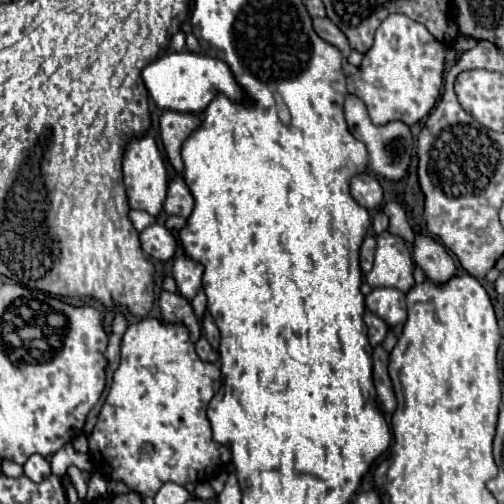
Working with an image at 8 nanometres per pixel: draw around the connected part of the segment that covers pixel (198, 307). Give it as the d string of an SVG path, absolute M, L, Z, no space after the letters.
M203 290L191 300L191 306L193 306L193 310L195 310L195 316L199 318L199 324L203 324L203 314L205 314L205 304L207 304L207 298L205 298L205 294L203 294Z

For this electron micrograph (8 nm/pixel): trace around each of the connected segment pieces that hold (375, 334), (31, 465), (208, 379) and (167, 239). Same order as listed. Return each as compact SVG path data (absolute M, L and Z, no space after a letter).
M365 312L365 324L367 324L367 328L369 328L369 344L375 348L377 344L381 344L383 342L383 338L385 338L385 334L387 334L387 324L379 318L379 316L375 316L373 312Z
M31 454L31 458L23 464L23 468L25 468L25 476L29 476L33 482L41 482L51 474L47 458L43 458L41 454Z
M145 318L137 324L131 324L123 338L121 338L121 362L119 362L119 368L115 370L113 374L113 384L109 388L109 394L107 394L107 400L99 412L99 418L97 418L97 424L95 424L95 430L93 434L89 436L89 456L93 458L93 466L95 470L99 470L105 478L109 480L119 480L119 482L125 482L129 488L133 488L135 492L139 492L141 496L155 496L159 492L159 488L165 484L165 482L175 482L175 484L181 484L185 486L187 482L205 482L211 478L211 474L219 468L219 466L225 466L229 464L231 460L231 452L213 440L211 436L211 424L207 420L207 414L205 414L205 408L209 404L209 400L215 396L215 392L219 390L221 386L221 370L219 370L219 364L211 364L211 362L203 362L197 352L195 352L195 344L189 340L189 332L185 326L181 324L165 324L165 322L159 322L155 318Z
M151 224L151 226L147 226L147 230L143 230L139 234L139 240L141 240L143 252L147 256L151 256L151 258L157 258L157 260L169 260L169 258L173 258L175 248L177 248L173 232L167 230L163 224Z

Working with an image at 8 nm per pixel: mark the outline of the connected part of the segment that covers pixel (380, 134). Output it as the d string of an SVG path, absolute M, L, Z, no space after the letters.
M349 94L345 98L345 120L349 124L351 134L367 146L367 150L369 150L369 168L377 176L383 176L383 178L393 180L393 182L399 182L399 180L407 178L407 168L411 164L415 138L411 134L411 128L405 122L387 122L383 126L375 126L371 122L369 114L367 114L365 102L355 94Z

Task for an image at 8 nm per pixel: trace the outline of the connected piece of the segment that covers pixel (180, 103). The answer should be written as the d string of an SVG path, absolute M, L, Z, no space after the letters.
M188 50L159 56L155 62L151 62L143 68L141 76L143 76L143 82L147 86L149 96L163 110L203 112L205 106L217 96L217 92L227 94L231 100L243 98L243 90L235 82L233 74L225 62L203 56L203 54L193 54Z

